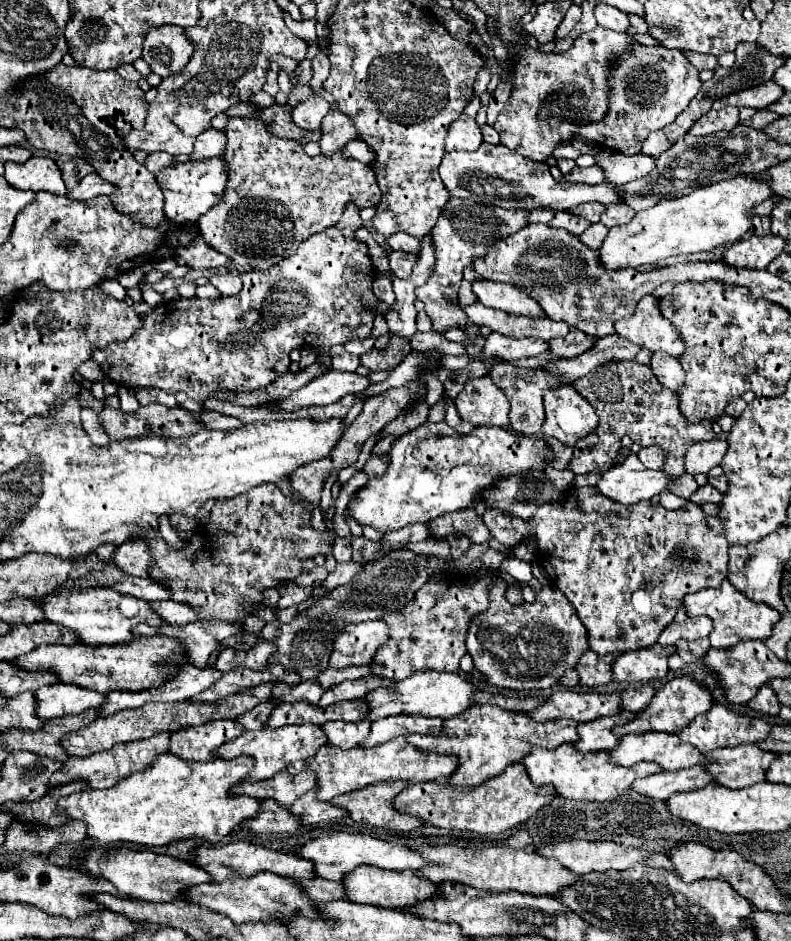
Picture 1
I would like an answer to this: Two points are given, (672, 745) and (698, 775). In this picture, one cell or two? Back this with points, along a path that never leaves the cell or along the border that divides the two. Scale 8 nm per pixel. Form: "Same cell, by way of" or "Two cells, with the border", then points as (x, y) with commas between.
Two cells, with the border (663, 771), (674, 771), (682, 768), (690, 768), (690, 766), (706, 765)

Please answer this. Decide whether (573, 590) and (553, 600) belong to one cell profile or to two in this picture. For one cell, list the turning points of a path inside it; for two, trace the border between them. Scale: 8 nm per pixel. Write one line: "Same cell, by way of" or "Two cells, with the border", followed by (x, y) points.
Two cells, with the border (550, 584), (558, 588), (576, 609), (578, 618), (580, 618), (582, 624), (586, 626), (586, 630), (588, 630), (590, 650)

